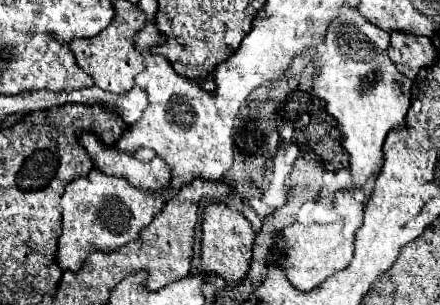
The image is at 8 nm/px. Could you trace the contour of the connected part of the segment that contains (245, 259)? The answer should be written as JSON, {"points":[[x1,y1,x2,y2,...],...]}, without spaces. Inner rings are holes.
{"points":[[213,202,205,208,203,212,203,222,201,222,201,266,205,272,215,272,223,276,229,286,237,284,241,278,245,278,249,264,251,264,251,246,255,232,251,228,251,222,231,206,223,202]]}

